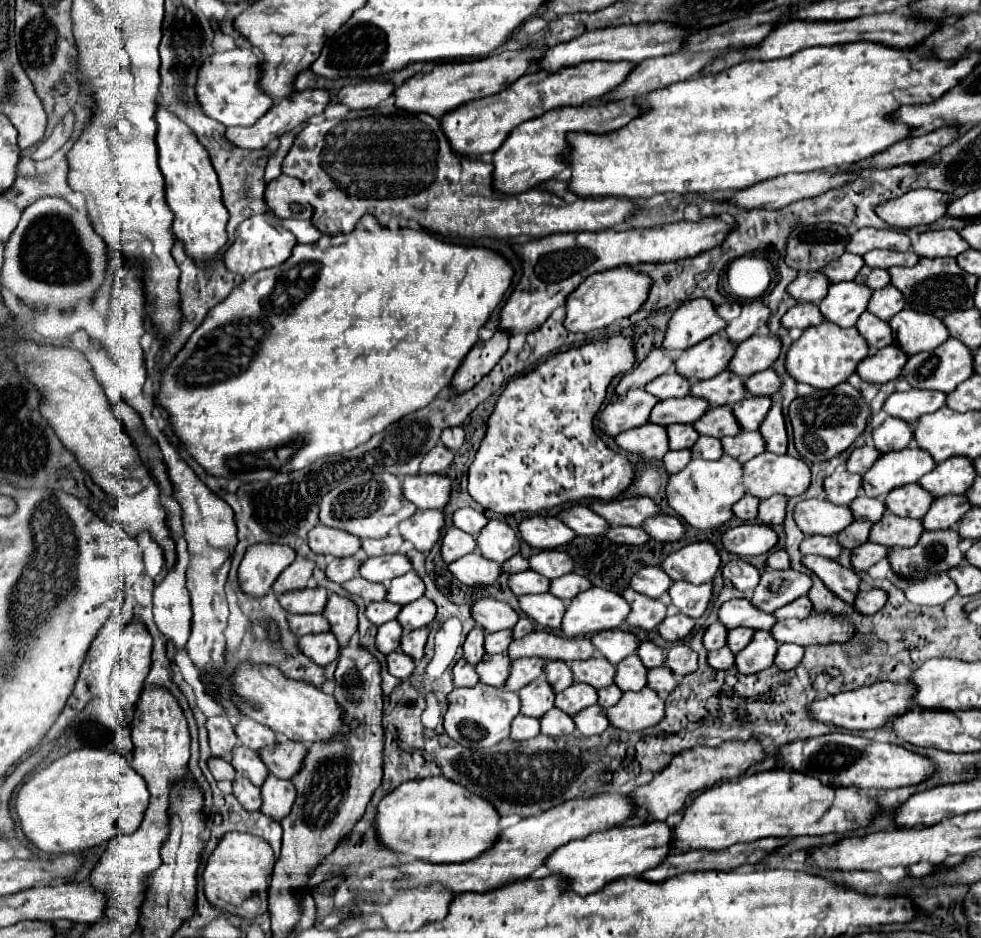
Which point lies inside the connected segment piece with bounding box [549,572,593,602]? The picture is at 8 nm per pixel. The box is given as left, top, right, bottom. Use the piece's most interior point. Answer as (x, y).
(567, 587)

